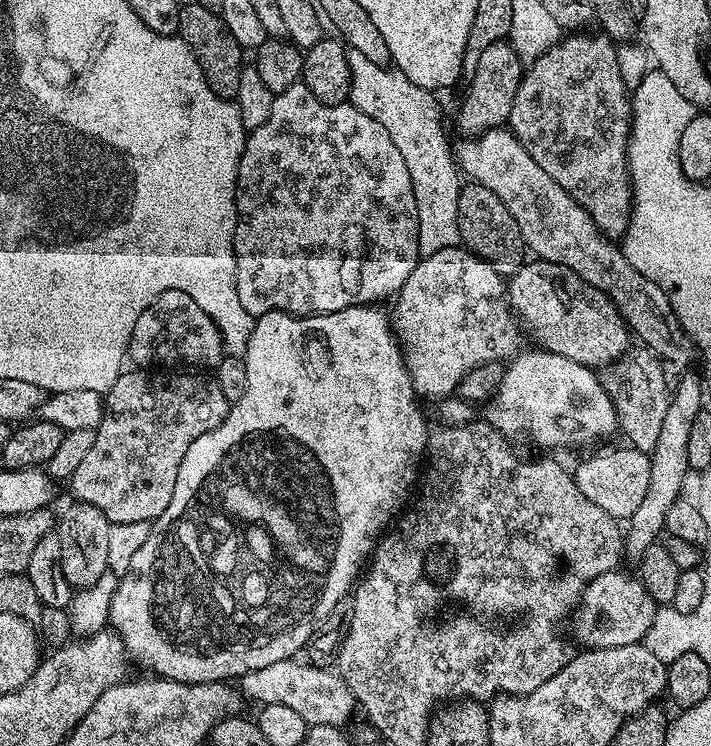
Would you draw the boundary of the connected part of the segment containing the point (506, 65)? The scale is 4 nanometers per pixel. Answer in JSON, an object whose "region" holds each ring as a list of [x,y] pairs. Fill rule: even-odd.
{"region":[[[501,42],[486,46],[478,58],[478,66],[472,73],[468,84],[468,93],[460,104],[460,128],[469,137],[478,137],[488,129],[498,128],[508,123],[508,115],[514,106],[514,94],[522,75],[522,61],[511,43]]]}

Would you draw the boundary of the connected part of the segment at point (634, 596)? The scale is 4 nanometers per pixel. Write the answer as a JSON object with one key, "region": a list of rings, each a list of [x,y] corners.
{"region":[[[624,570],[607,572],[598,578],[594,578],[594,582],[590,582],[584,587],[580,593],[580,599],[570,616],[570,624],[572,620],[572,632],[576,635],[575,643],[583,646],[585,649],[594,648],[613,648],[614,646],[630,646],[643,641],[644,636],[650,630],[650,622],[654,622],[658,605],[656,599],[648,591],[648,587],[644,585],[635,575],[627,576]]]}

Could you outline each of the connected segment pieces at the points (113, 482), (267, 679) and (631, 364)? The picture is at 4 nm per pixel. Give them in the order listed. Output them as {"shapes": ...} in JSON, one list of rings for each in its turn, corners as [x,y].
{"shapes":[[[[125,370],[104,396],[104,417],[94,431],[94,446],[70,478],[73,501],[98,506],[111,525],[132,522],[154,522],[174,498],[174,482],[190,442],[214,430],[228,416],[230,402],[215,379],[187,376],[184,370]]],[[[299,659],[274,662],[270,666],[262,666],[262,670],[250,670],[239,677],[238,688],[245,697],[257,700],[257,705],[277,704],[290,706],[290,710],[298,710],[309,726],[313,724],[329,724],[335,728],[344,723],[356,712],[358,705],[356,695],[346,686],[339,671],[328,666],[317,666],[311,662],[299,664]]],[[[647,350],[629,351],[614,363],[607,365],[599,373],[600,385],[606,390],[610,402],[616,411],[616,420],[619,431],[628,435],[627,443],[631,447],[637,448],[639,452],[652,453],[658,442],[658,434],[662,434],[662,418],[666,418],[670,391],[668,390],[665,379],[662,378],[662,366],[660,357]]]]}

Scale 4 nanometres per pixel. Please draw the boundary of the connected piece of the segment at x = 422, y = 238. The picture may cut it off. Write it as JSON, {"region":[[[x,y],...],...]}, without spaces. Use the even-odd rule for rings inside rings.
{"region":[[[349,51],[348,61],[352,75],[350,103],[362,110],[362,114],[370,114],[374,122],[382,122],[394,146],[398,146],[402,158],[406,158],[406,170],[410,170],[414,202],[418,206],[418,250],[421,257],[457,247],[460,244],[458,194],[462,187],[462,172],[453,145],[448,145],[448,136],[440,121],[440,104],[432,97],[435,95],[429,89],[414,86],[406,74],[370,62],[370,58],[357,52]]]}

